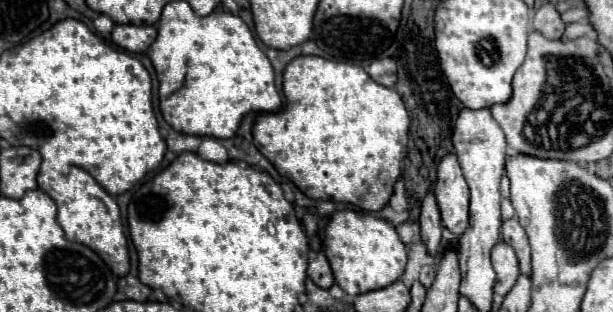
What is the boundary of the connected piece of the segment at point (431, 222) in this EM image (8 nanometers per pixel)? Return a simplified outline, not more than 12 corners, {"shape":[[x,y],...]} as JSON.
{"shape":[[430,190],[422,200],[422,242],[434,256],[440,248],[442,220]]}

